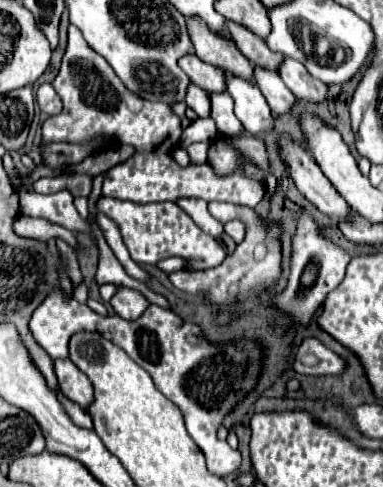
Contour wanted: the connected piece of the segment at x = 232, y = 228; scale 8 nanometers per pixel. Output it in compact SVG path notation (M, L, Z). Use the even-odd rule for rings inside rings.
M233 220L225 224L225 234L229 234L237 244L245 238L245 224L241 224L241 220Z

